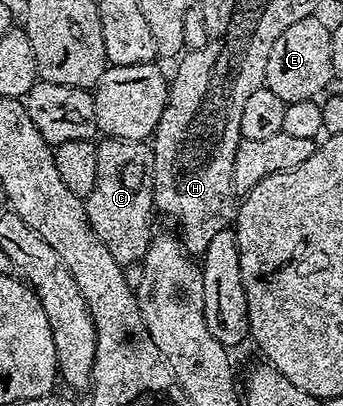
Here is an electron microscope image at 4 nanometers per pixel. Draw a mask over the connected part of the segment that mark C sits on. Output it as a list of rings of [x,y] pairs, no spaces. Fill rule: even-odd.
[[[101,138],[96,143],[98,161],[98,177],[94,177],[94,187],[84,199],[84,208],[88,224],[94,229],[98,241],[106,245],[110,257],[122,265],[143,260],[146,249],[152,243],[152,148],[144,141],[130,141],[129,139]]]

